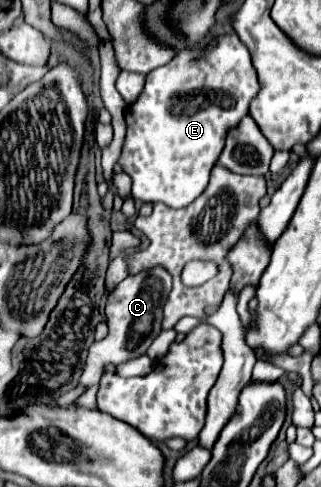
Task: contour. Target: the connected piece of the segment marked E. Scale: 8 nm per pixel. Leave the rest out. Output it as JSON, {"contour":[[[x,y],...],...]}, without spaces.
{"contour":[[[224,34],[220,36],[218,46],[206,58],[196,60],[200,52],[200,48],[186,48],[168,64],[148,72],[146,88],[126,110],[128,132],[120,164],[124,166],[124,172],[132,176],[132,196],[136,200],[150,204],[162,202],[170,208],[184,208],[196,200],[196,196],[204,192],[210,170],[224,150],[228,132],[236,128],[244,116],[250,114],[250,102],[260,86],[244,42],[236,34]]]}

